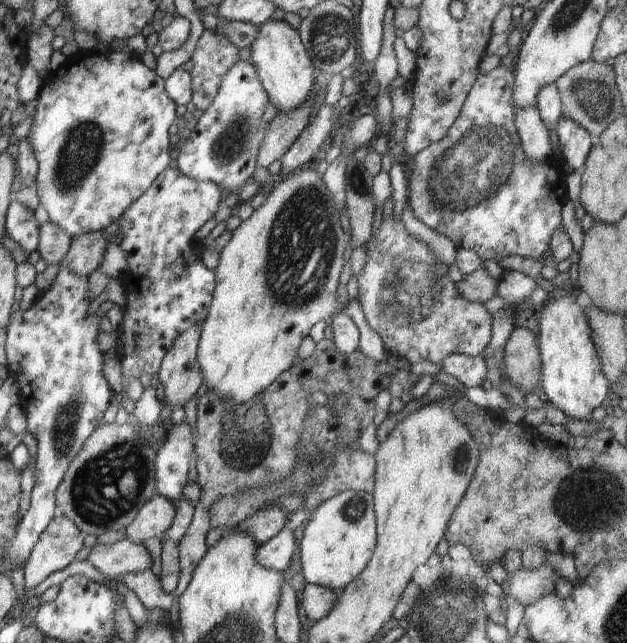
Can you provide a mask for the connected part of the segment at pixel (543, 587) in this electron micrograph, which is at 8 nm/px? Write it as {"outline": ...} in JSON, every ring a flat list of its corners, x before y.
{"outline":[[549,563,536,570,520,569,517,572,507,573,504,580,507,588,506,596,524,607,530,606,548,594,554,594,559,577,560,574]]}

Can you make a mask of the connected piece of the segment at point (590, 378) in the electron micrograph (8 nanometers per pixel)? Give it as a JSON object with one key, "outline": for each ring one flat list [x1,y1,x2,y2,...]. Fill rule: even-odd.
{"outline":[[565,292,560,298,549,299,541,310,541,318,535,323,542,362,541,384,556,408,566,412,574,420,592,418,592,410,607,403,610,384,604,372,590,336,590,322,584,308,577,303,577,294]]}

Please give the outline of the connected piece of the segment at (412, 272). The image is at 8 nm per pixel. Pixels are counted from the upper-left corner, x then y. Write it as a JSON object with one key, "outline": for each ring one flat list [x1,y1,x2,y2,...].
{"outline":[[395,214,384,220,380,228,373,229,365,248,368,258,363,271,356,276,359,286,356,300,362,306,369,328,382,339,386,353,406,358,410,366,414,366,423,360,440,364,451,354,478,356,484,352,491,341,492,315,485,305,468,302,458,294,455,282,448,276,449,267,440,262,424,242,416,240,402,220,397,221]]}

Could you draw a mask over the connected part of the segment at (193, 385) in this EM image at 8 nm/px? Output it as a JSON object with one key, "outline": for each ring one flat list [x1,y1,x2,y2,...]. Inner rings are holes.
{"outline":[[201,325,184,330,170,346,159,368,159,384,170,406,183,406,204,382,198,366]]}

